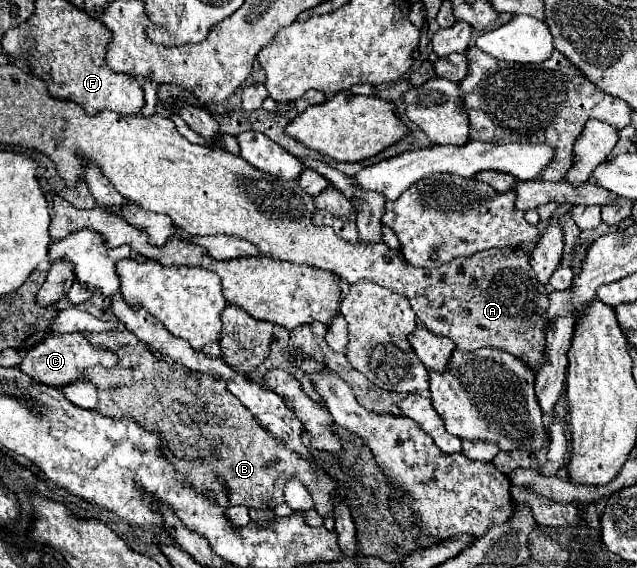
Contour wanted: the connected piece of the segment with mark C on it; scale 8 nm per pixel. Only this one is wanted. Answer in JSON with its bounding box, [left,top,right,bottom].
[19,333,119,387]

